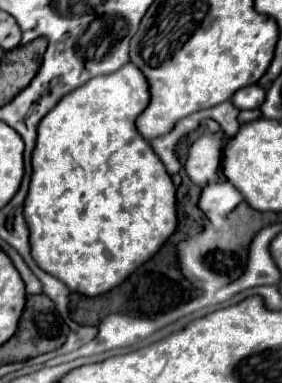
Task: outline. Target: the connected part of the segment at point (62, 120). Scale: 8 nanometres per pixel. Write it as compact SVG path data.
M127 63L111 75L87 81L41 119L31 161L33 175L25 217L29 217L33 259L47 273L65 281L71 291L95 297L121 285L161 249L177 227L175 185L149 141L135 127L135 119L147 105L149 83L137 65Z

